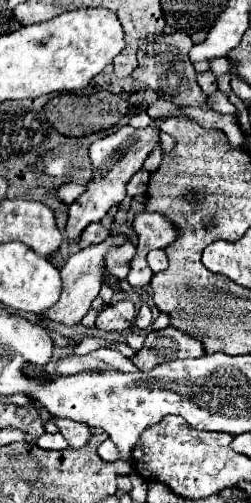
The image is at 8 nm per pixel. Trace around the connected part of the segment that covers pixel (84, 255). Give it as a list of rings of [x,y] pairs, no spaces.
[[[110,235],[104,243],[92,245],[92,247],[86,247],[86,249],[80,249],[78,253],[74,253],[60,269],[60,279],[62,279],[62,295],[60,295],[60,299],[48,311],[44,311],[40,317],[56,321],[56,323],[64,323],[68,327],[80,325],[84,315],[90,311],[92,301],[98,297],[98,291],[100,291],[100,285],[102,285],[102,277],[104,277],[104,271],[106,271],[106,267],[104,267],[106,251],[110,247],[116,247],[116,245],[122,245],[122,243],[126,243],[124,235],[116,235],[116,237]]]

